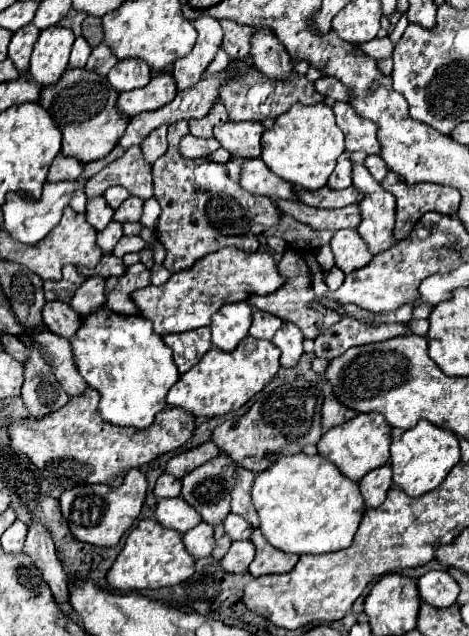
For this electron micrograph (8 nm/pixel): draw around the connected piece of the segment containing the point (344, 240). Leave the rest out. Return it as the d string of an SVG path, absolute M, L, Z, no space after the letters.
M338 230L330 242L330 248L334 254L334 264L344 274L360 270L372 260L370 250L366 248L356 230Z

